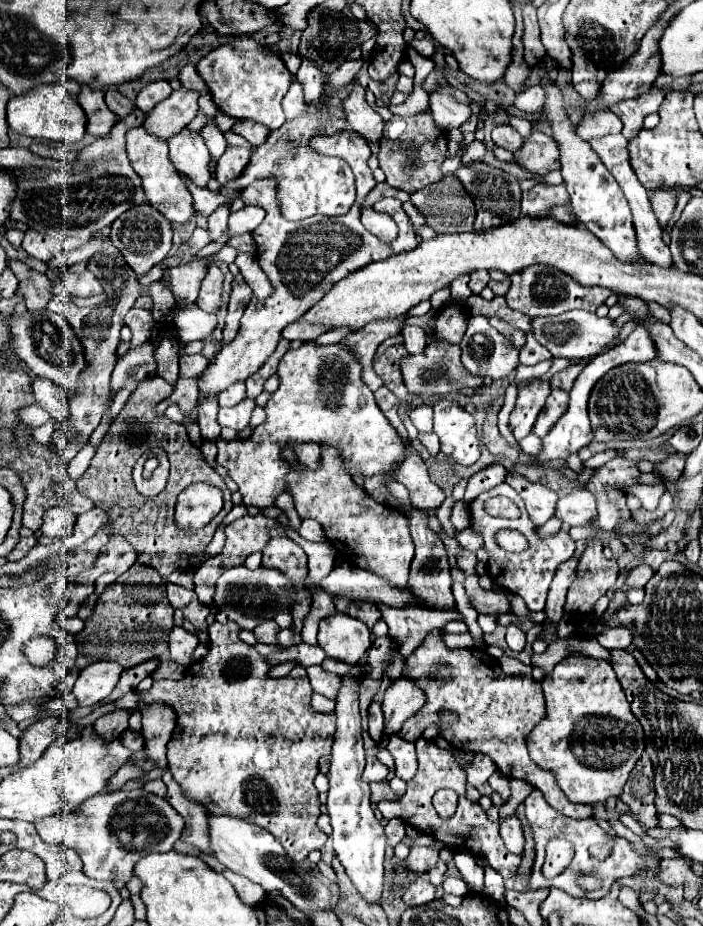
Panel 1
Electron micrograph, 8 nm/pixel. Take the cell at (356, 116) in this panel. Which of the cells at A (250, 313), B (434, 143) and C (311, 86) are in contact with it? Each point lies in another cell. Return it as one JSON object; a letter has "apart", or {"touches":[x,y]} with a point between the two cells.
{"A":{"touches":[359,134]},"B":{"touches":[382,134]},"C":"apart"}

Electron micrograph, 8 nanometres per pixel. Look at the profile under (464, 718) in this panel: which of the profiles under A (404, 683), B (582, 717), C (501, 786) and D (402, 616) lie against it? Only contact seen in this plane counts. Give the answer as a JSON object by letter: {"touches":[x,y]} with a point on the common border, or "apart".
{"A":{"touches":[424,702]},"B":{"touches":[548,768]},"C":{"touches":[503,775]},"D":{"touches":[423,640]}}

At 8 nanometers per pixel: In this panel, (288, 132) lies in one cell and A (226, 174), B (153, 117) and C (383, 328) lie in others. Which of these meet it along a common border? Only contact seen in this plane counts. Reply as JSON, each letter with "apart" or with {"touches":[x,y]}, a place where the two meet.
{"A":{"touches":[242,171]},"B":"apart","C":"apart"}

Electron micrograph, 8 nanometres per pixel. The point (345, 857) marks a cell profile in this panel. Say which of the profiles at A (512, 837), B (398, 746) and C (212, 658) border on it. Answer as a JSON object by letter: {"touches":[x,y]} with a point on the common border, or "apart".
{"A":"apart","B":"apart","C":{"touches":[334,732]}}

